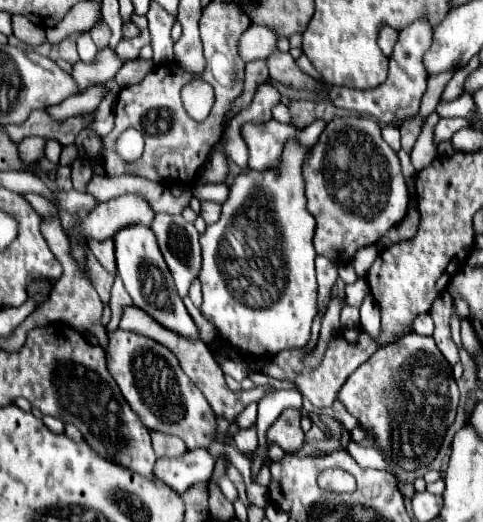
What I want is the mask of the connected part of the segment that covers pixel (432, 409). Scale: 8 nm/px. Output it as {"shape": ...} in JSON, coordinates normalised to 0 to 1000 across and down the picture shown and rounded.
{"shape":[[[847,638],[781,669],[747,695],[706,741],[702,764],[747,818],[772,830],[776,849],[818,891],[839,902],[863,902],[901,879],[921,826],[942,803],[950,745],[934,699],[901,665],[901,653]]]}

